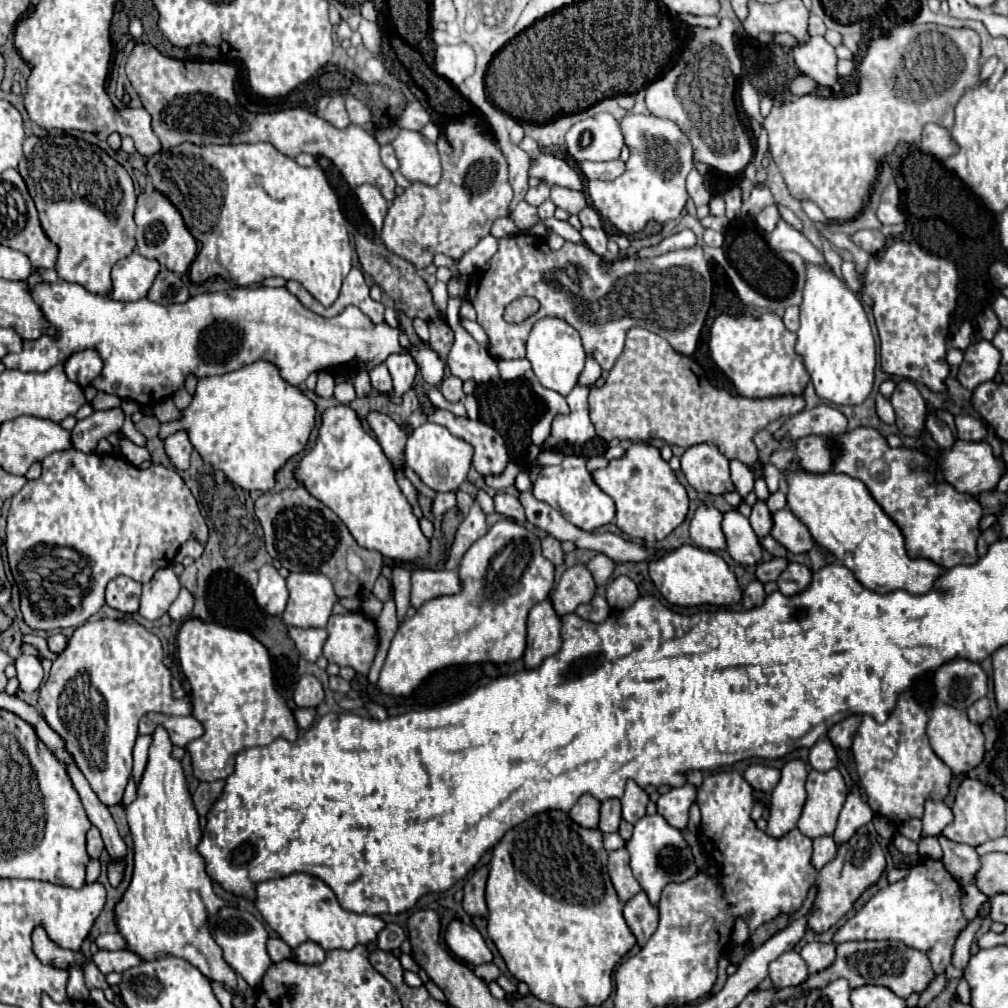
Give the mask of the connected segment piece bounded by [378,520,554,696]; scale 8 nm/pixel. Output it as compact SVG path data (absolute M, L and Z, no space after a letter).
M514 520L496 522L486 536L482 536L470 550L466 550L460 568L462 590L454 596L444 596L426 602L416 614L404 620L392 638L384 668L380 672L378 686L390 696L408 696L430 672L456 666L456 664L510 664L522 658L526 650L526 616L528 610L546 600L554 584L554 566L540 552L540 538L530 534L524 526Z

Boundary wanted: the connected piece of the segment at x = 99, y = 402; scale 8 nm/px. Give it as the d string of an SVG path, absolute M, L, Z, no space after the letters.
M98 392L92 400L92 408L94 410L108 410L108 408L116 408L120 406L120 398L114 396L114 394L106 394L106 392Z

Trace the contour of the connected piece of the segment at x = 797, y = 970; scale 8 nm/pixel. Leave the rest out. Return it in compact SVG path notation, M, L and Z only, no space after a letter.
M794 950L784 952L774 962L770 962L770 980L774 982L776 988L798 986L808 976L810 976L810 972L808 972L804 958Z

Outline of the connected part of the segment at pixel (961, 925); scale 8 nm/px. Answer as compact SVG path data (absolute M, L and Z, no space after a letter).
M926 858L912 866L910 874L890 884L872 896L836 934L834 942L842 944L848 940L900 940L910 948L928 952L936 974L944 974L952 964L954 944L958 934L968 926L962 912L962 890L960 884L944 868L942 860Z

